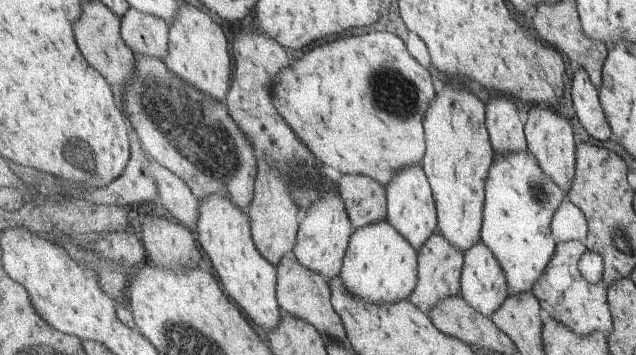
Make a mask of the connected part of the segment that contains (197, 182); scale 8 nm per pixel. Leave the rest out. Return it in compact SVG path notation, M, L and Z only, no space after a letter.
M135 54L135 73L123 93L125 117L132 126L143 148L150 147L148 155L170 171L179 175L202 201L220 193L232 198L239 208L248 210L255 198L255 181L259 174L255 145L229 112L226 101L220 101L174 73L161 57Z

